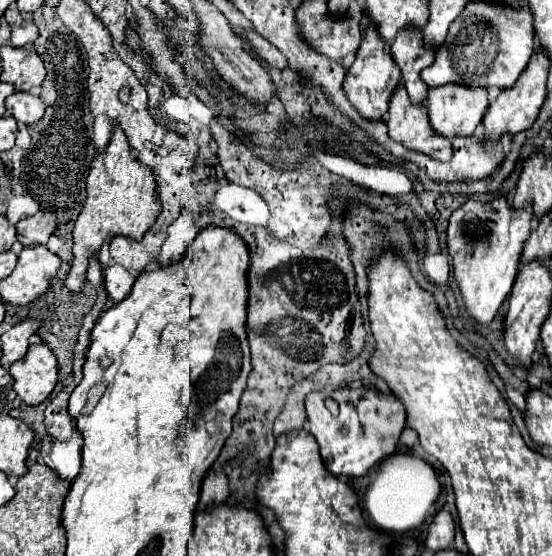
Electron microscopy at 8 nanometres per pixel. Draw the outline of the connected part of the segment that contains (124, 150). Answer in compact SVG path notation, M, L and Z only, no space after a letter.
M115 127L107 147L97 151L95 159L91 161L91 171L87 175L87 199L73 229L75 259L65 285L77 293L83 287L89 261L95 259L103 241L113 239L115 235L129 235L133 239L143 237L143 233L155 223L159 211L161 203L155 195L155 175L145 163L139 163L123 129Z

